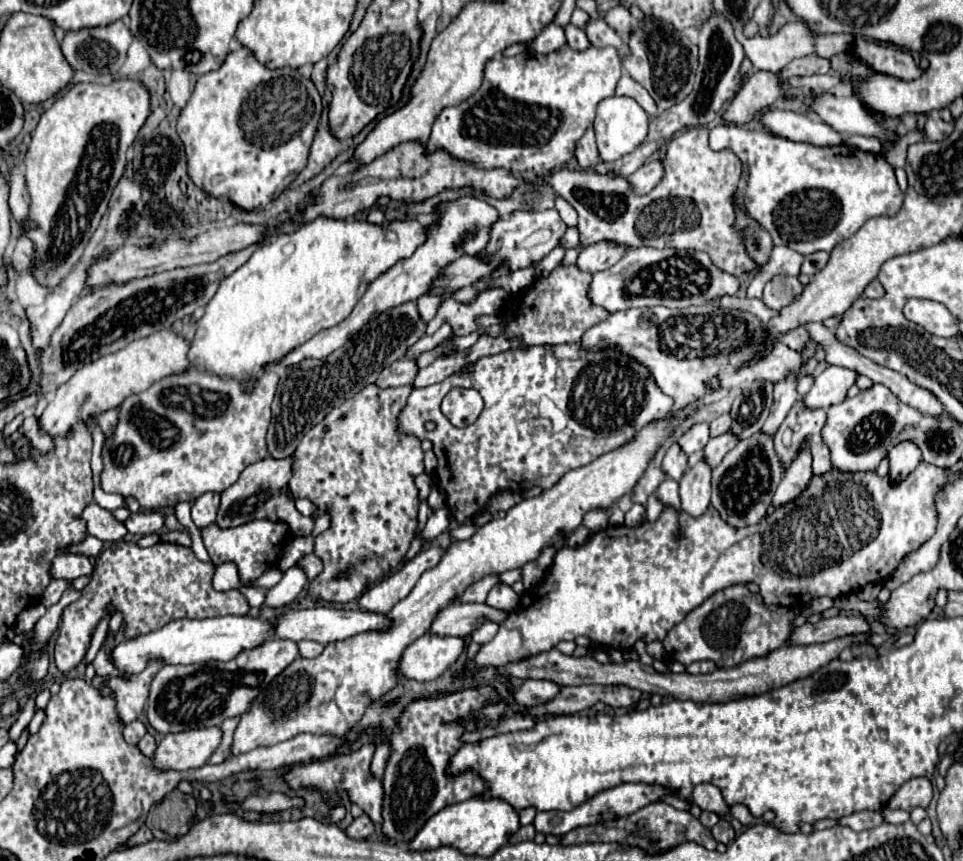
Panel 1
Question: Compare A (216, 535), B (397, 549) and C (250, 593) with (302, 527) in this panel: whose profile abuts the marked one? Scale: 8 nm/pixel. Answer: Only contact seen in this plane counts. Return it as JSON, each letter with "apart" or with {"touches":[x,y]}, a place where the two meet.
{"A":{"touches":[254,520]},"B":{"touches":[290,471]},"C":"apart"}

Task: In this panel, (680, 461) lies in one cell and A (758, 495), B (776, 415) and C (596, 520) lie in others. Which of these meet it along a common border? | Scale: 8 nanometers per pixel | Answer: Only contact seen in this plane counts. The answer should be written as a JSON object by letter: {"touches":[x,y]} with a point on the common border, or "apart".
{"A":"apart","B":"apart","C":"apart"}

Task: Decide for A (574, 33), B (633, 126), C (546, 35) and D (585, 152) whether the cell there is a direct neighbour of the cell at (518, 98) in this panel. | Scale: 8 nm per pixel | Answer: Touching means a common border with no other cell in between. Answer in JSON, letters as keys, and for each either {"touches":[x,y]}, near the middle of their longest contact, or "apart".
{"A":{"touches":[576,48]},"B":{"touches":[597,107]},"C":{"touches":[546,52]},"D":{"touches":[577,140]}}

